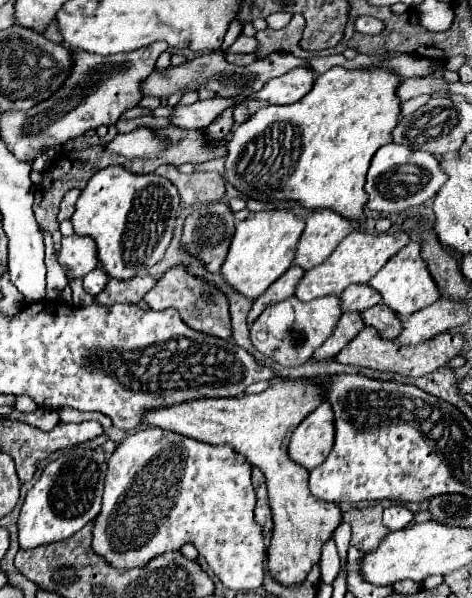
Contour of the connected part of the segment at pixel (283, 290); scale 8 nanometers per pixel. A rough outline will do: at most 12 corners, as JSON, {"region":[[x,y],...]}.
{"region":[[290,267],[248,313],[252,325],[268,305],[292,297],[304,269]]}

